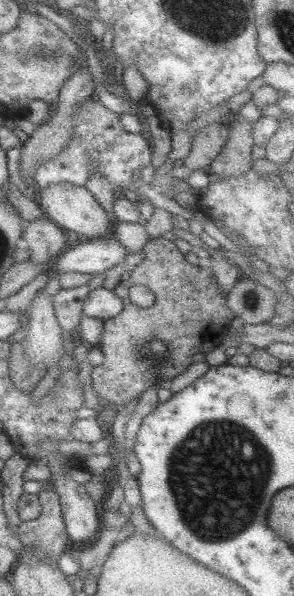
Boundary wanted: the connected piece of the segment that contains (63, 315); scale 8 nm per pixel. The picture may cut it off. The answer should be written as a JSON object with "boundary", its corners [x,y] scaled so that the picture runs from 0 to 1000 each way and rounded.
{"boundary":[[[299,477],[272,482],[218,483],[180,498],[187,532],[224,564],[248,555],[265,560],[286,502],[310,485]]]}

